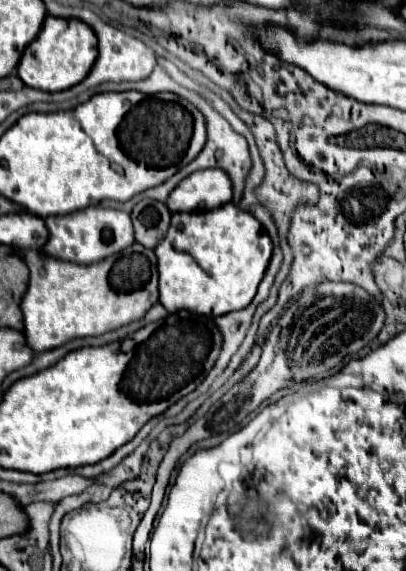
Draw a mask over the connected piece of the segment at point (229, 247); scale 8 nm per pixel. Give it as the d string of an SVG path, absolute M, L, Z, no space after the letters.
M226 203L204 213L174 213L170 229L154 253L160 279L158 299L168 313L190 309L206 317L220 317L244 309L254 299L272 255L272 243L250 213Z

